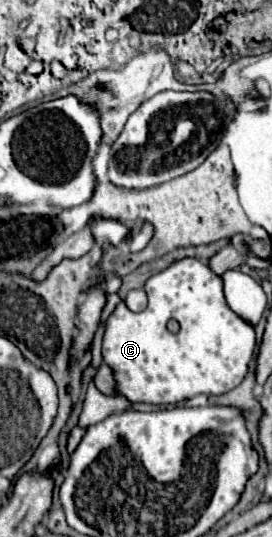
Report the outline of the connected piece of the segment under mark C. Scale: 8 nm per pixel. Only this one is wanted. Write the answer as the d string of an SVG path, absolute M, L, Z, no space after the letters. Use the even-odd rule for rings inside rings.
M185 258L151 276L145 282L145 292L149 296L149 304L143 312L135 314L125 306L125 302L119 302L105 326L103 362L115 370L119 394L123 394L131 402L165 406L185 402L199 394L221 396L239 386L255 354L255 330L227 306L221 278L215 276L201 260ZM171 318L179 322L179 332L167 330L167 322Z

